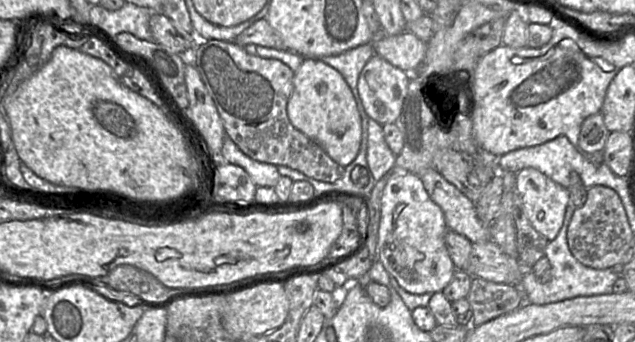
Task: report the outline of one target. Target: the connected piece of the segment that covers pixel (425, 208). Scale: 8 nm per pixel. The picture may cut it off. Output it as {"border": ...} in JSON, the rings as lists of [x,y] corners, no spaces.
{"border":[[[394,172],[383,190],[378,230],[378,260],[399,285],[411,294],[442,292],[456,268],[444,236],[448,227],[442,209],[432,201],[421,178],[410,172]]]}

